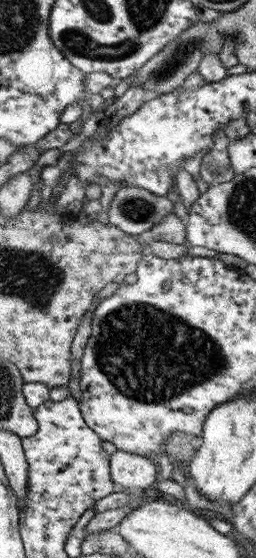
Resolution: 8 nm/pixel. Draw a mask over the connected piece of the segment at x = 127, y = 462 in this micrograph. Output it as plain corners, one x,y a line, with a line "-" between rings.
117,449
111,456
113,482
120,490
153,491
159,477
159,465
140,453

